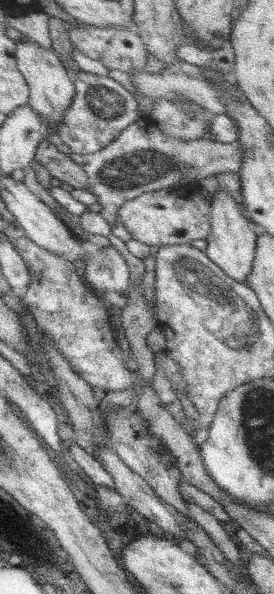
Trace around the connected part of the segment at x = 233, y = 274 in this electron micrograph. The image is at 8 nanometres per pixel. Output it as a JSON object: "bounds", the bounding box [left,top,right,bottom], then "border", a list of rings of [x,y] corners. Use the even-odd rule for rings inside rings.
{"bounds":[204,190,258,284],"border":[[[220,190],[218,194],[210,201],[209,220],[211,223],[211,230],[205,240],[208,242],[204,253],[209,257],[211,262],[214,262],[227,276],[233,280],[239,281],[241,284],[247,284],[246,280],[254,263],[256,242],[258,239],[258,228],[249,220],[243,204],[237,204],[237,201],[224,190]]]}

